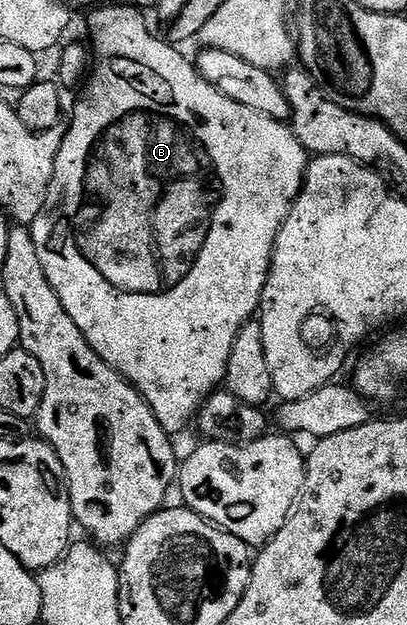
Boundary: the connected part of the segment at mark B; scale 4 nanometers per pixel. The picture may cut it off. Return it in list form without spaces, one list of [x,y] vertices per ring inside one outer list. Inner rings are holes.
[[[95,18],[91,22],[91,30],[96,34],[95,50],[99,53],[99,59],[96,62],[94,59],[93,73],[86,79],[82,87],[83,95],[71,114],[71,127],[63,134],[63,143],[59,145],[53,176],[45,196],[45,208],[41,208],[41,216],[37,216],[37,220],[29,226],[31,239],[33,244],[37,244],[41,268],[45,268],[45,276],[49,284],[53,284],[65,312],[73,316],[73,324],[81,328],[85,340],[89,340],[97,356],[101,356],[101,360],[110,364],[138,390],[155,413],[155,419],[161,424],[163,431],[175,436],[178,435],[178,430],[185,429],[190,422],[192,425],[200,406],[220,389],[227,376],[233,340],[237,340],[237,332],[241,332],[245,323],[256,317],[271,271],[275,241],[279,229],[289,216],[291,205],[297,200],[303,187],[303,175],[307,172],[309,155],[286,121],[270,118],[253,108],[245,108],[245,104],[237,104],[237,100],[229,100],[229,96],[222,94],[216,86],[209,84],[209,80],[199,75],[194,61],[186,62],[175,51],[178,49],[174,45],[167,44],[163,50],[158,36],[150,34],[145,27],[130,26],[127,22],[119,26],[115,18]],[[127,65],[140,70],[144,82],[136,84],[135,99],[132,102],[127,102],[124,106],[115,102],[111,106],[111,114],[107,114],[107,78],[114,76],[115,66]],[[155,70],[161,77],[167,78],[167,86],[159,82]]]

